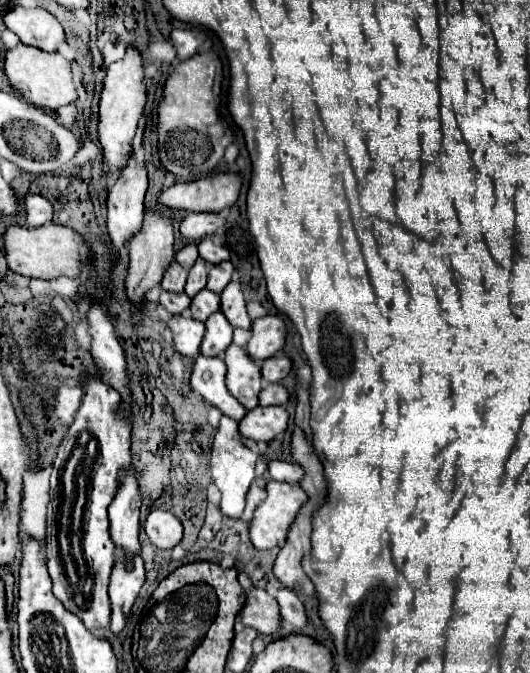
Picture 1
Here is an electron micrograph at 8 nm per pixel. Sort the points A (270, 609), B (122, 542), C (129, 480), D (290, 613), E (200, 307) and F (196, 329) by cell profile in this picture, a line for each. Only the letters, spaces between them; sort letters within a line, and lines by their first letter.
A
B C
D
E
F

